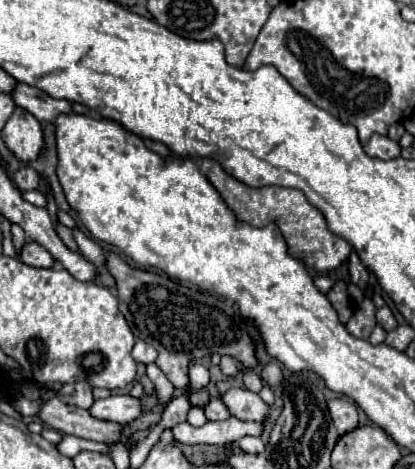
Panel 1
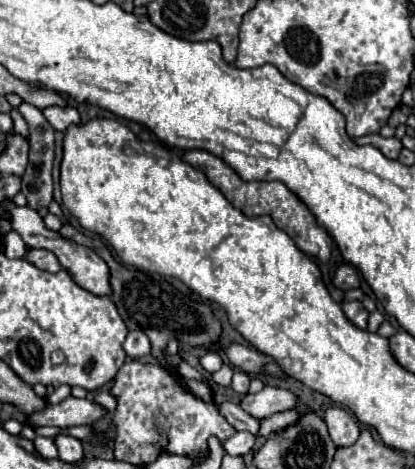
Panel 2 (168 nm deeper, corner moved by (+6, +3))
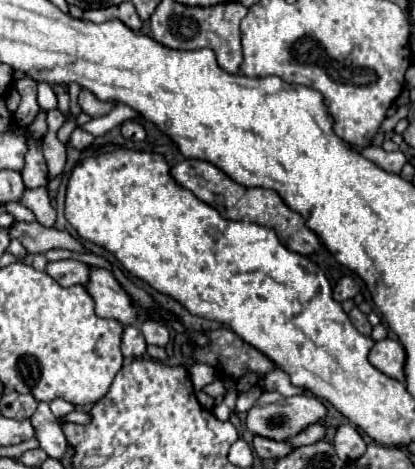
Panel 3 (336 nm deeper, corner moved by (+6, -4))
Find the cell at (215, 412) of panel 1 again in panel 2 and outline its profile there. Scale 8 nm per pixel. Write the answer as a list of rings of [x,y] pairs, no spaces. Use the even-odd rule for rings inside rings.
[[[221,403],[217,405],[219,411],[223,413],[223,417],[237,429],[237,431],[249,431],[251,435],[259,433],[259,421],[255,417],[249,417],[249,413],[245,413],[239,405],[235,403]]]

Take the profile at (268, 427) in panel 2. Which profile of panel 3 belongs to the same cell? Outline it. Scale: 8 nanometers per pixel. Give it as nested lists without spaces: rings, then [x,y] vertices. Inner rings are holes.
[[[309,424],[309,428],[303,428],[297,436],[293,436],[293,440],[287,440],[287,444],[293,444],[293,446],[313,444],[313,442],[321,440],[323,434],[325,434],[325,428],[321,424]]]

